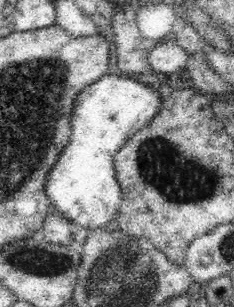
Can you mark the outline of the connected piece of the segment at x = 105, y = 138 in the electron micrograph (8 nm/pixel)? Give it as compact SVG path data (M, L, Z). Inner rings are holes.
M106 74L79 92L71 112L71 138L45 180L45 192L50 204L76 228L95 230L107 227L108 223L114 221L123 198L121 185L115 176L115 154L138 130L147 126L159 114L161 104L163 101L157 88L149 87L131 75Z

